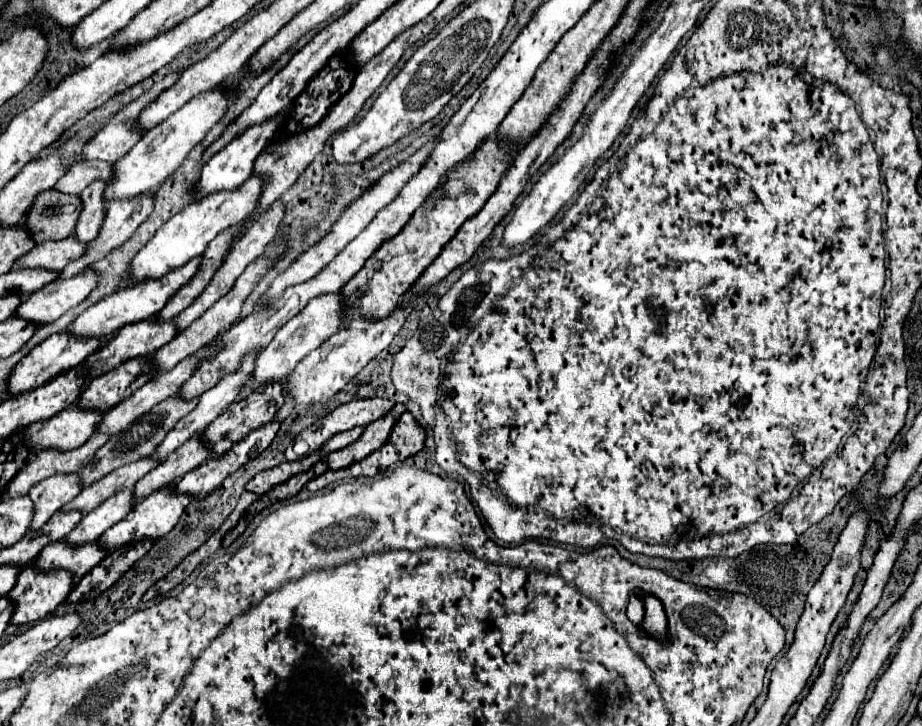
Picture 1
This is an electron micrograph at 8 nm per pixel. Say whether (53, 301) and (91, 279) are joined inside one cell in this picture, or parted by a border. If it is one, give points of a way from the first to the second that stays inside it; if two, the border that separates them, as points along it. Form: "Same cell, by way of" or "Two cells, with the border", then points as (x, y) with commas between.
Same cell, by way of (53, 300)

